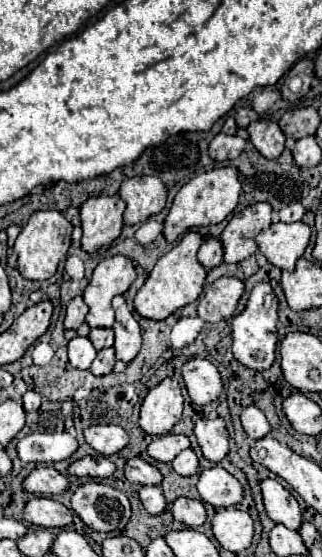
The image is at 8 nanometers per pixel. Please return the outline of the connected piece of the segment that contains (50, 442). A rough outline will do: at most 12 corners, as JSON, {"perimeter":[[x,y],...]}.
{"perimeter":[[34,432],[18,440],[24,464],[70,458],[78,448],[72,434]]}

